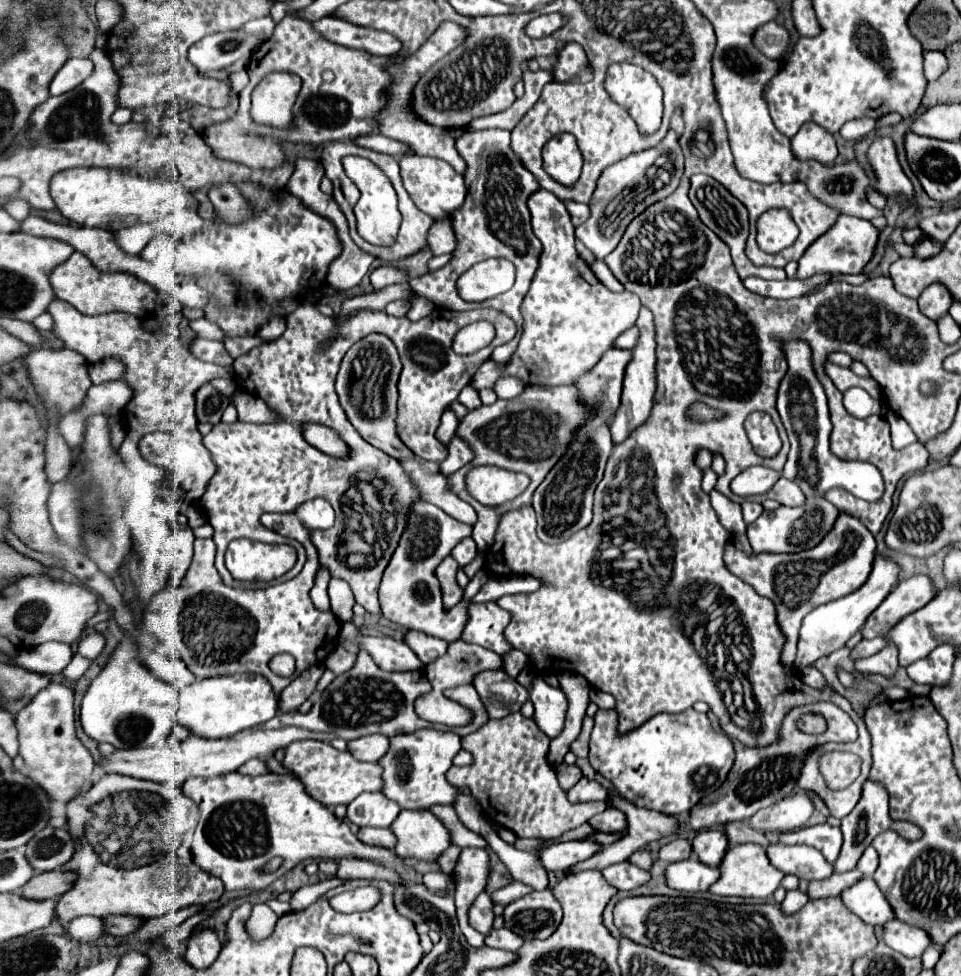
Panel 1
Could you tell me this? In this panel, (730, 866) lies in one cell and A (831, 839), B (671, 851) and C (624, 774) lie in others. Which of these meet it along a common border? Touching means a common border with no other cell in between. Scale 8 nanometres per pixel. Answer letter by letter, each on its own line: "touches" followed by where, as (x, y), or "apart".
A: apart
B: apart
C: apart

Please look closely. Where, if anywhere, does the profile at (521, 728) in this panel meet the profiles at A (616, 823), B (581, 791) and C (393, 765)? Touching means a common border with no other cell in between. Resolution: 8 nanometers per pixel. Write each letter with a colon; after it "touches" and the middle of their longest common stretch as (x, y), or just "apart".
A: touches (598, 813)
B: touches (582, 802)
C: touches (449, 781)

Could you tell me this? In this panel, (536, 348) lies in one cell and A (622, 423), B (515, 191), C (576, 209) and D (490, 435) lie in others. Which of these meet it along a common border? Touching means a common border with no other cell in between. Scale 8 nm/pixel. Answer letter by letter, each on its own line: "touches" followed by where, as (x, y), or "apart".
A: touches (637, 316)
B: touches (530, 285)
C: touches (568, 213)
D: touches (550, 385)

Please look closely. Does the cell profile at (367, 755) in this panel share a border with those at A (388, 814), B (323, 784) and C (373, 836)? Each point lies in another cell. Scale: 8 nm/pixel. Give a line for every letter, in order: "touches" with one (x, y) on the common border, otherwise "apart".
A: apart
B: touches (358, 759)
C: apart

